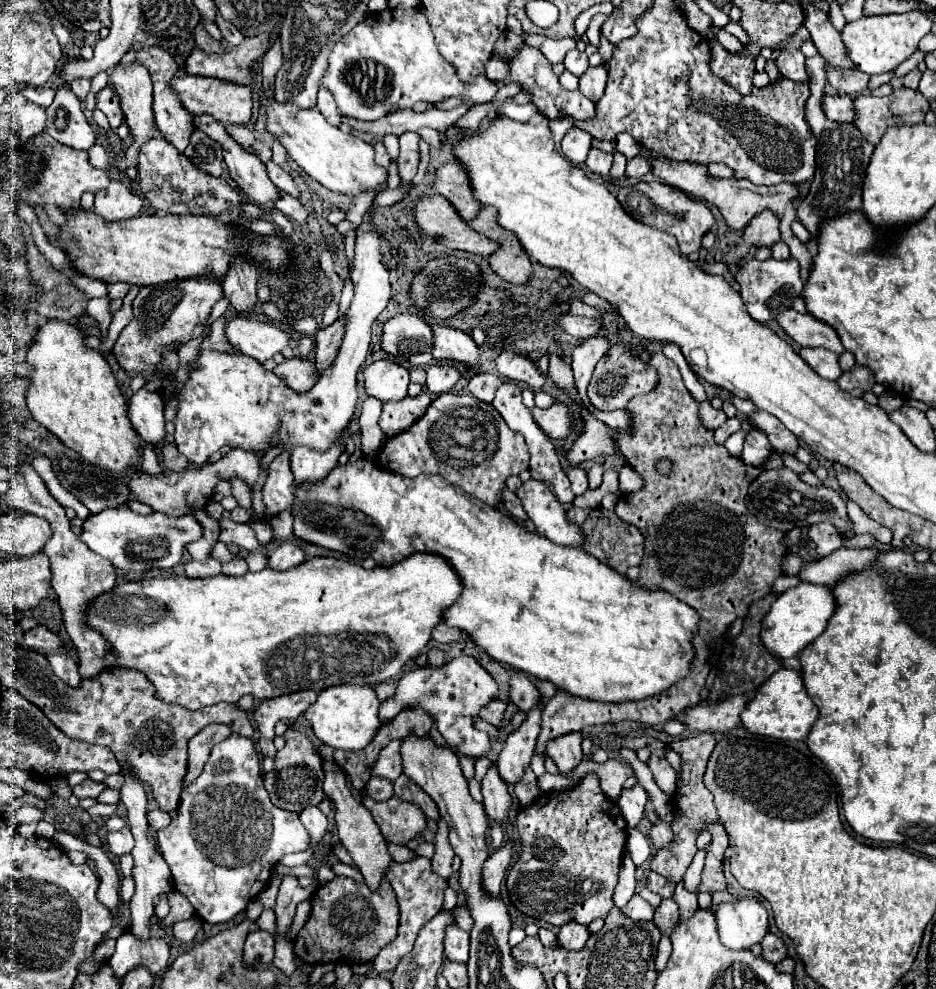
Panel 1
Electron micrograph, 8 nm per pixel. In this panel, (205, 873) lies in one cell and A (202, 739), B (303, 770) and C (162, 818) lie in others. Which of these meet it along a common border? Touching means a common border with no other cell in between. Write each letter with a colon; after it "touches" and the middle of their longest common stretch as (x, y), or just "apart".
A: touches (208, 758)
B: touches (270, 798)
C: touches (163, 827)

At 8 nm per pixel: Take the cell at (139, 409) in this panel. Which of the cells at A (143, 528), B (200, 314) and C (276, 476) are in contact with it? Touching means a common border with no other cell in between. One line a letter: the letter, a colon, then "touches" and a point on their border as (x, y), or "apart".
A: apart
B: touches (150, 390)
C: apart

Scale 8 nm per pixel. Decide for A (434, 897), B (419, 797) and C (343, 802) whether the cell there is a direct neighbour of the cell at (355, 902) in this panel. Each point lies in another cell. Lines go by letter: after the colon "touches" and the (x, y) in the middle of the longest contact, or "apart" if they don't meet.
A: touches (397, 914)
B: apart
C: touches (378, 886)

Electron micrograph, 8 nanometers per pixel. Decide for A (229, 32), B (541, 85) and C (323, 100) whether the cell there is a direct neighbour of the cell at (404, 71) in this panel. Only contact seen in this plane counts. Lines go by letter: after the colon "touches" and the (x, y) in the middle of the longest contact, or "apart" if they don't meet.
A: apart
B: touches (536, 107)
C: touches (334, 100)

